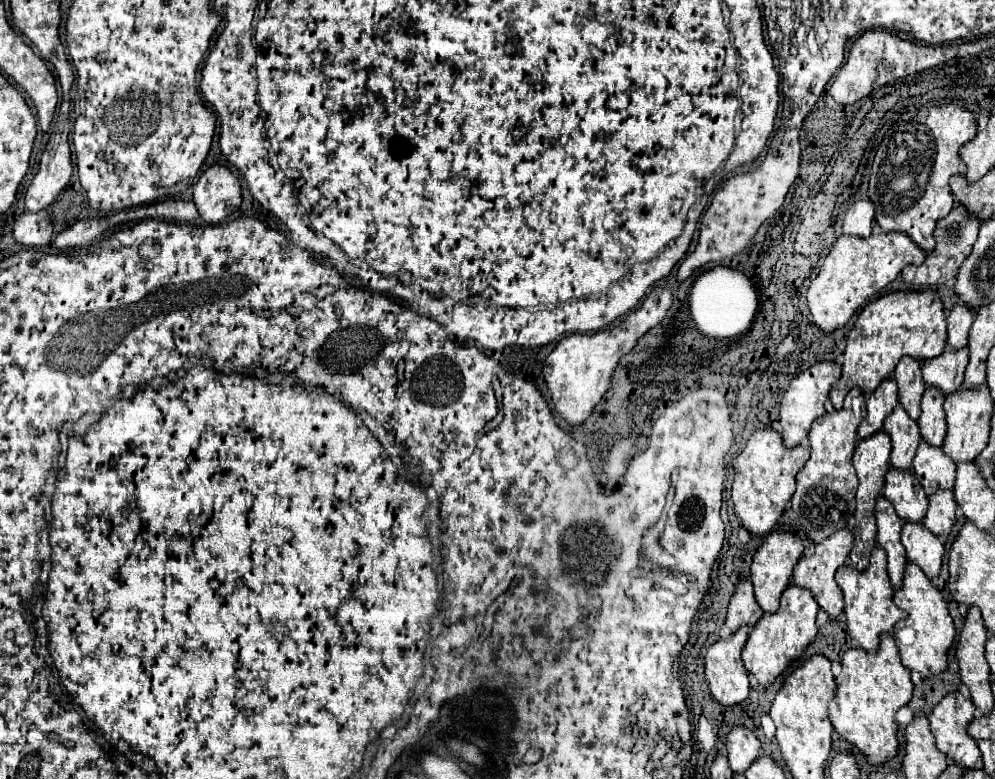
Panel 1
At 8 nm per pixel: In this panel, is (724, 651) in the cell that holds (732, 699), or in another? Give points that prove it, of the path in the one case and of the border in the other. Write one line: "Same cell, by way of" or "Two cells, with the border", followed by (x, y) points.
Same cell, by way of (730, 695)

